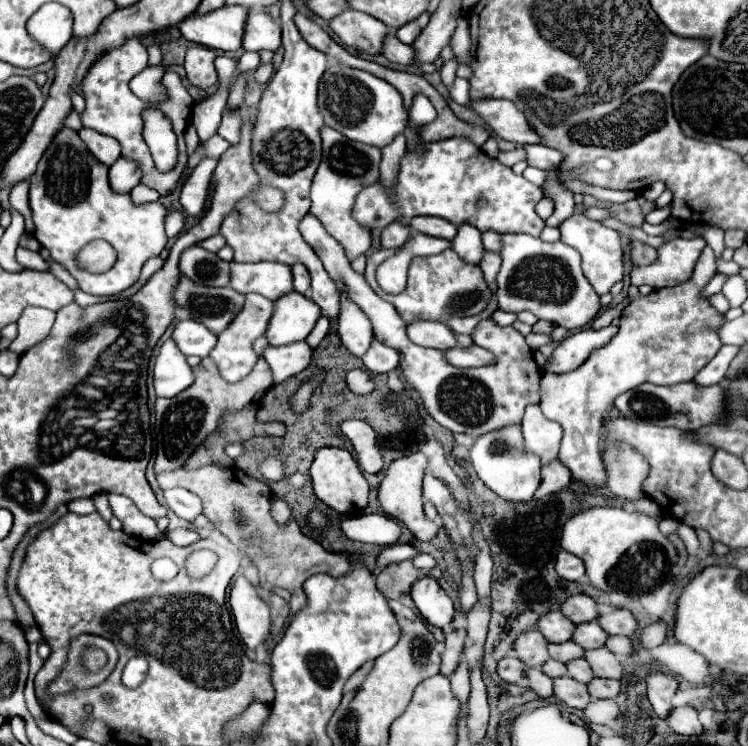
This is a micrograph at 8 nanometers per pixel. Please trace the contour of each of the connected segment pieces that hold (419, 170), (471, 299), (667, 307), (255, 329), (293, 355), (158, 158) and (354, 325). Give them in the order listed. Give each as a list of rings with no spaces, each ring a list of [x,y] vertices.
[[[447,138],[435,144],[427,144],[427,152],[421,156],[415,156],[413,152],[407,152],[399,170],[399,186],[397,186],[397,202],[391,202],[389,196],[383,192],[381,184],[373,184],[365,188],[355,202],[353,216],[359,224],[367,228],[385,228],[387,224],[403,218],[411,220],[413,216],[437,216],[445,218],[451,224],[461,226],[463,222],[479,228],[481,232],[495,230],[499,234],[503,232],[523,232],[531,236],[539,236],[545,228],[545,222],[535,214],[535,204],[543,198],[541,188],[531,184],[519,174],[513,174],[509,166],[503,166],[499,160],[485,156],[471,140],[467,138]]]
[[[451,248],[437,254],[437,256],[417,256],[411,260],[409,266],[409,280],[407,280],[407,288],[401,294],[385,294],[377,280],[375,280],[375,270],[377,266],[389,258],[391,254],[395,254],[397,250],[379,250],[375,254],[371,254],[367,258],[367,270],[365,270],[365,280],[367,284],[375,290],[375,294],[379,294],[383,300],[391,302],[395,306],[395,310],[399,312],[399,316],[405,322],[413,322],[413,320],[437,320],[437,322],[445,322],[447,316],[477,316],[487,298],[489,298],[489,288],[483,280],[483,272],[479,266],[471,266],[465,264]]]
[[[707,246],[687,282],[673,288],[653,290],[649,296],[641,296],[637,286],[629,286],[631,304],[621,314],[617,336],[607,346],[595,350],[577,370],[543,374],[541,410],[549,420],[563,426],[559,460],[571,470],[573,478],[593,486],[605,484],[605,468],[599,452],[601,424],[619,394],[643,382],[663,386],[691,382],[693,376],[719,352],[721,340],[717,336],[717,328],[723,322],[723,316],[699,294],[715,272],[715,254]]]
[[[247,294],[245,304],[243,304],[243,308],[237,312],[235,320],[233,320],[223,332],[217,334],[217,344],[215,344],[215,348],[211,350],[209,358],[217,364],[221,376],[223,376],[227,382],[237,382],[237,380],[245,378],[245,376],[253,370],[253,366],[255,366],[255,362],[257,362],[257,358],[259,358],[259,356],[253,352],[253,342],[255,342],[259,336],[265,334],[273,310],[275,310],[275,306],[273,306],[271,300],[267,300],[267,298],[263,298],[263,296],[257,296],[257,294]]]
[[[295,342],[289,346],[267,346],[263,358],[273,370],[273,382],[281,384],[287,378],[303,372],[313,360],[313,348],[307,342]]]
[[[147,110],[145,118],[145,142],[153,152],[153,162],[159,172],[169,172],[175,168],[177,160],[177,140],[171,130],[171,122],[159,110]]]
[[[343,286],[341,290],[341,316],[339,316],[339,338],[343,346],[357,358],[361,358],[367,352],[367,336],[373,336],[369,318],[345,296]]]

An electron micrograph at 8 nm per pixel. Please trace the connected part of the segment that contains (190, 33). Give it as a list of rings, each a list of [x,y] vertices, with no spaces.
[[[223,6],[215,12],[199,16],[193,12],[187,20],[179,22],[179,32],[185,40],[217,48],[217,50],[239,50],[243,38],[247,8],[243,6]]]

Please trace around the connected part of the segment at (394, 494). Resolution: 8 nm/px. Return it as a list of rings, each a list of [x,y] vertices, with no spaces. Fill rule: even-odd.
[[[415,452],[415,454],[411,454],[411,456],[403,456],[403,458],[391,462],[391,466],[389,466],[387,472],[385,472],[383,482],[379,484],[379,494],[377,494],[383,512],[385,512],[387,516],[399,520],[401,524],[405,524],[405,526],[413,532],[413,536],[415,536],[417,540],[431,540],[431,538],[437,534],[437,530],[439,530],[439,526],[437,526],[435,522],[427,520],[425,514],[423,514],[421,480],[423,480],[425,468],[427,468],[427,458],[425,458],[425,454],[421,454],[421,452]]]

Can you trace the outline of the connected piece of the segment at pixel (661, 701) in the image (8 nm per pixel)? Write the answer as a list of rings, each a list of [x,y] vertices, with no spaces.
[[[651,670],[647,674],[645,682],[647,682],[647,698],[649,698],[655,714],[665,718],[671,712],[671,708],[673,708],[671,696],[675,694],[679,682],[673,676],[657,672],[657,670]]]

